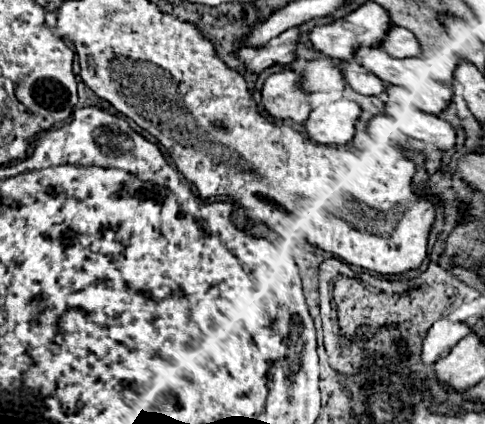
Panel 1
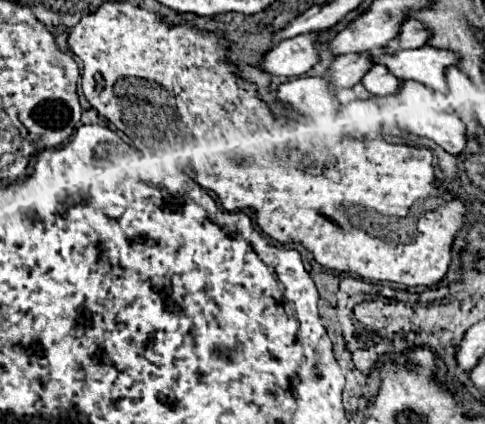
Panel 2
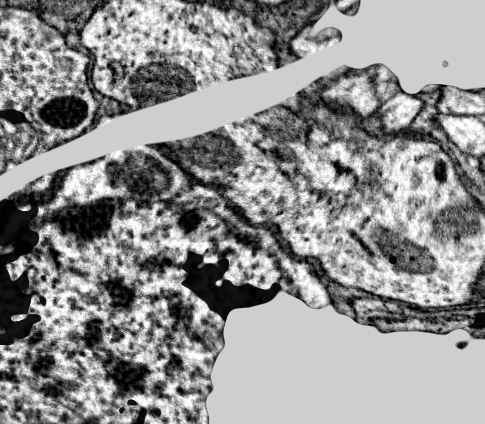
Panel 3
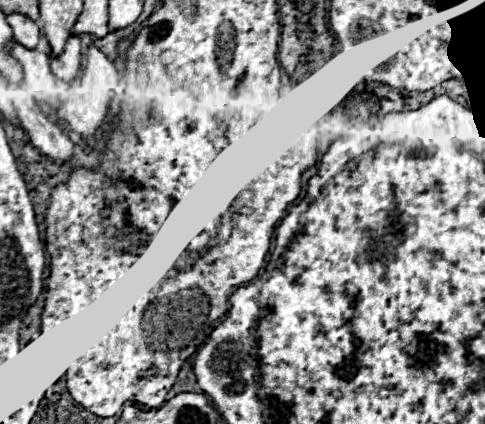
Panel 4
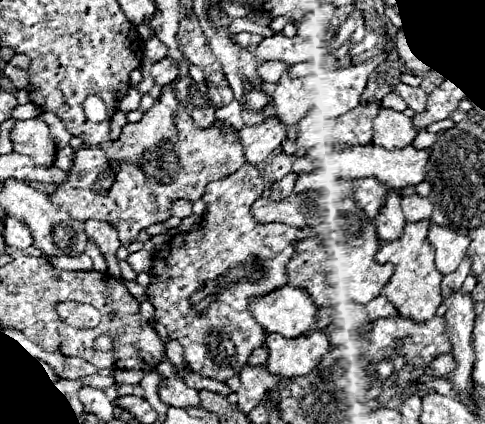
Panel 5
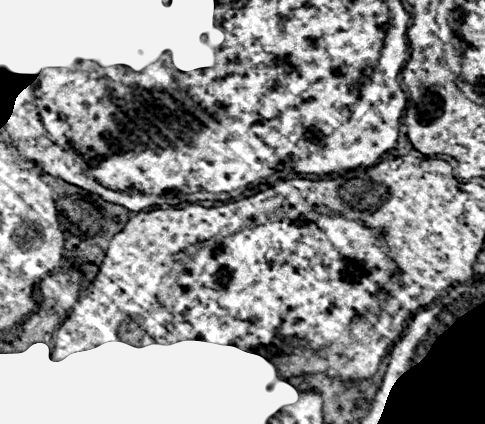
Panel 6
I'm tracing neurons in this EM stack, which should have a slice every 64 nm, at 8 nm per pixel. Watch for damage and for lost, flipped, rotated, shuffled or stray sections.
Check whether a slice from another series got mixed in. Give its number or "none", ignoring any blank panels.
5

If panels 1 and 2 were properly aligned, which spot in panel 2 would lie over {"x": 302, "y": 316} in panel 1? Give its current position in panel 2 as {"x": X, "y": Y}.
{"x": 320, "y": 330}

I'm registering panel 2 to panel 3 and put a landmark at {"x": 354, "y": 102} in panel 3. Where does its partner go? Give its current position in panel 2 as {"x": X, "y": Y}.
{"x": 322, "y": 101}

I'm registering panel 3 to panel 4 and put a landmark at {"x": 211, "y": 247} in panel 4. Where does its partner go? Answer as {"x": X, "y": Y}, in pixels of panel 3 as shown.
{"x": 273, "y": 175}

